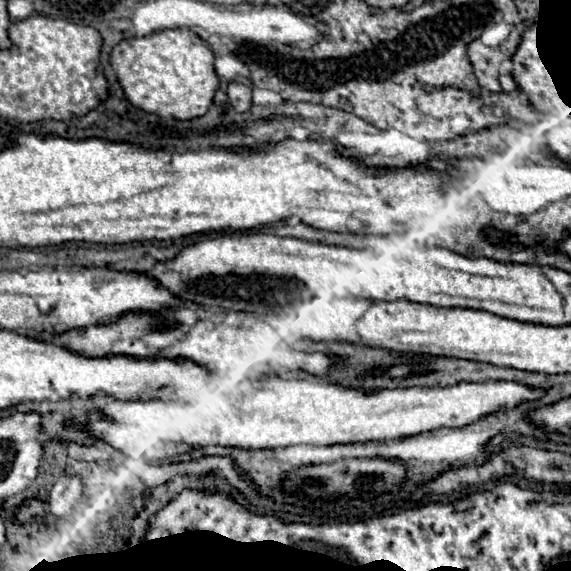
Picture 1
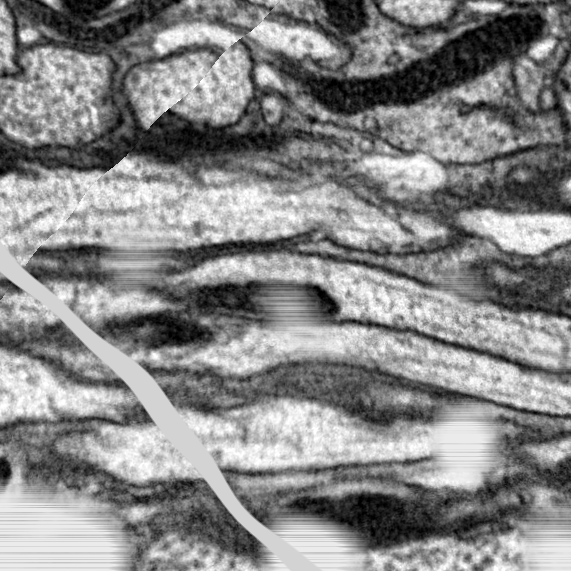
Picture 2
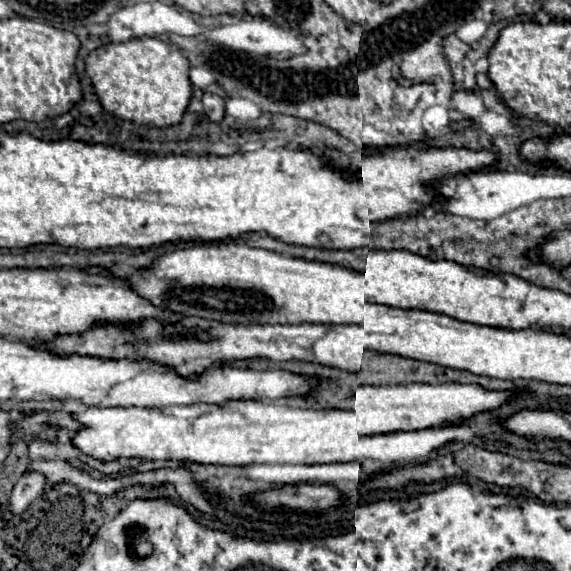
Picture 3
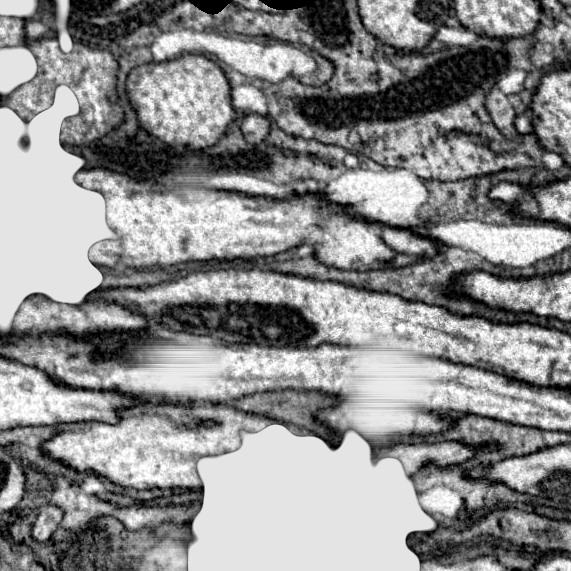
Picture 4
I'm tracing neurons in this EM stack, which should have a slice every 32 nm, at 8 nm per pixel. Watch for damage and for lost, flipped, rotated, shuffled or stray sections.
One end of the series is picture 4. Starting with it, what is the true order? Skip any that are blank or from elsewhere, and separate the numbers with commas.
4, 2, 1, 3

